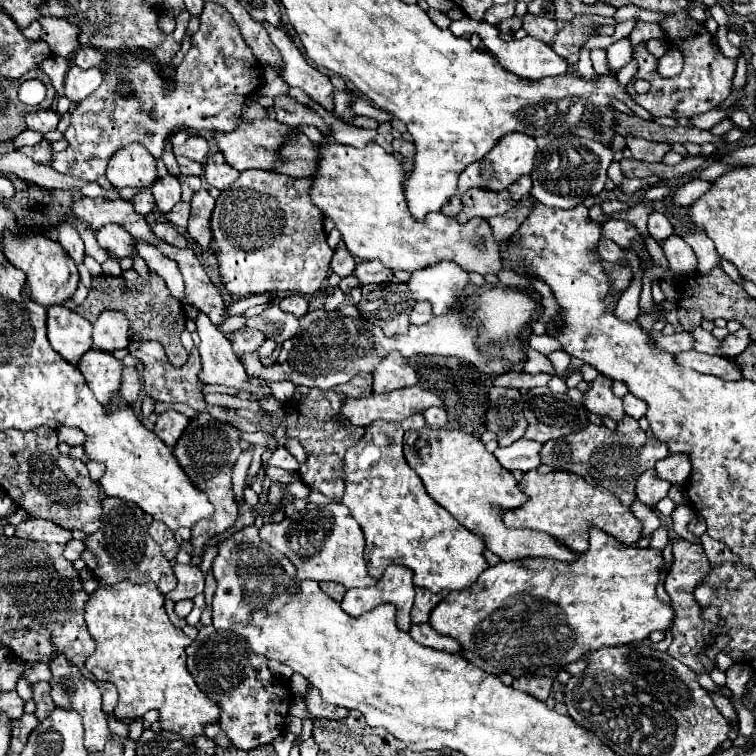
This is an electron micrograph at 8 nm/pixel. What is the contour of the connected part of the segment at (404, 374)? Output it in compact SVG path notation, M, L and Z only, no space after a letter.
M398 351L388 353L372 371L374 375L374 393L390 393L418 383L418 373L412 369L406 357Z

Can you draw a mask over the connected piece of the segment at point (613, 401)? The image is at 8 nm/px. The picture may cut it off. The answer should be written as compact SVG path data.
M598 375L592 383L590 383L590 391L584 393L584 405L588 411L596 413L596 415L608 415L614 421L620 421L624 417L624 409L622 409L622 399L618 399L612 389L610 389L612 381L604 375Z

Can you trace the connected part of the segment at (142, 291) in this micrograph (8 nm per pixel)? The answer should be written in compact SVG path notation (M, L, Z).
M150 269L150 281L148 283L134 283L130 287L122 287L122 295L108 295L106 289L94 289L92 287L82 305L74 303L72 297L64 305L68 309L80 313L82 317L86 317L90 323L94 323L104 309L122 311L122 313L126 313L126 317L130 321L130 341L150 341L150 339L160 341L174 367L180 367L188 361L188 351L180 343L180 333L184 331L184 321L186 321L182 303L170 295L164 281L160 281L160 277L156 277L156 273L152 273L152 269Z

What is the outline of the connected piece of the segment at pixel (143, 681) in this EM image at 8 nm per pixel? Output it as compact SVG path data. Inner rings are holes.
M132 581L98 585L86 601L84 619L98 645L94 655L88 657L86 667L98 681L112 681L116 685L116 717L136 717L148 709L158 709L162 729L180 733L186 739L202 735L206 723L218 723L218 705L200 693L186 669L184 647L188 647L192 639L170 623L164 611L164 595L156 585L136 585Z

